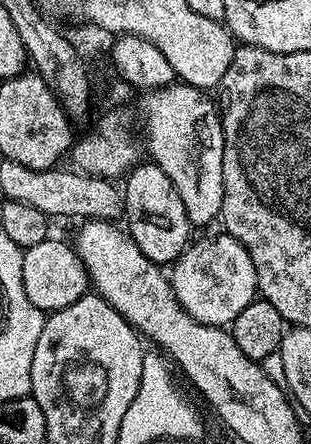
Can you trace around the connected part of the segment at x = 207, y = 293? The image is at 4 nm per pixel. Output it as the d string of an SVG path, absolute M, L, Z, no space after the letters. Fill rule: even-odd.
M226 234L196 239L183 251L169 272L171 289L177 302L194 320L202 324L229 326L256 299L259 283L253 270L253 258L237 242Z

